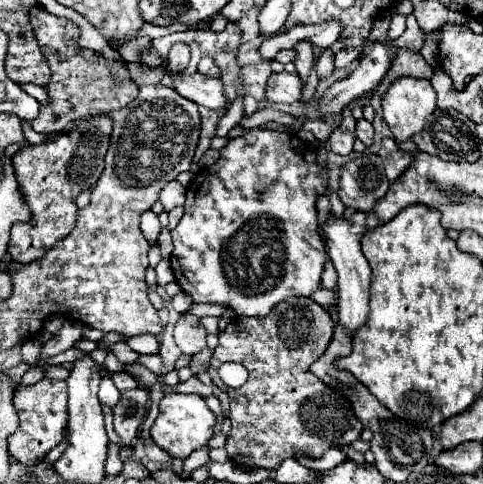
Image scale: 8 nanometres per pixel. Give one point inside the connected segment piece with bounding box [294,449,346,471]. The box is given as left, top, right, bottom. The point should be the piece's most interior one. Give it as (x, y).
(332, 457)

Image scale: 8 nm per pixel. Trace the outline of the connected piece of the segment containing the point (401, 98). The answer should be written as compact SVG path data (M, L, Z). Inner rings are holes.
M398 77L382 95L382 119L398 143L422 131L426 117L436 109L436 91L430 81Z

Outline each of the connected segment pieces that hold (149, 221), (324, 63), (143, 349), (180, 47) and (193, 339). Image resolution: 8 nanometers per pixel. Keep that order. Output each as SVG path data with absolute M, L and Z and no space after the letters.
M152 211L142 213L140 229L142 229L142 233L144 233L144 237L146 237L146 241L150 245L158 245L158 235L160 235L162 227L160 227L160 221L158 221L158 215L156 213L152 213Z
M326 49L320 59L318 59L318 75L320 77L328 77L332 71L334 71L334 51L332 49Z
M144 333L144 335L138 335L138 337L130 337L126 343L138 355L154 355L154 353L160 351L158 337L156 335L150 335L150 333Z
M174 43L170 53L168 53L168 71L184 71L190 61L190 47L186 43Z
M186 313L180 315L174 327L174 341L186 355L196 355L206 347L206 329L202 327L200 319Z

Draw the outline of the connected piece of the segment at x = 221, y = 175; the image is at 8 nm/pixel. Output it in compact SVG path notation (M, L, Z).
M246 129L238 137L230 137L228 143L220 149L220 159L208 167L202 169L186 187L186 203L184 203L184 217L178 223L178 227L172 231L174 251L170 255L172 273L176 277L176 283L182 287L184 293L192 297L194 303L220 303L230 309L234 309L236 315L242 317L266 317L266 313L272 311L276 303L288 297L310 297L312 291L320 289L320 273L324 269L326 251L322 245L322 239L318 237L318 223L316 223L316 199L320 195L326 195L328 189L328 169L322 169L318 165L318 145L306 143L294 133L278 131L278 129Z

